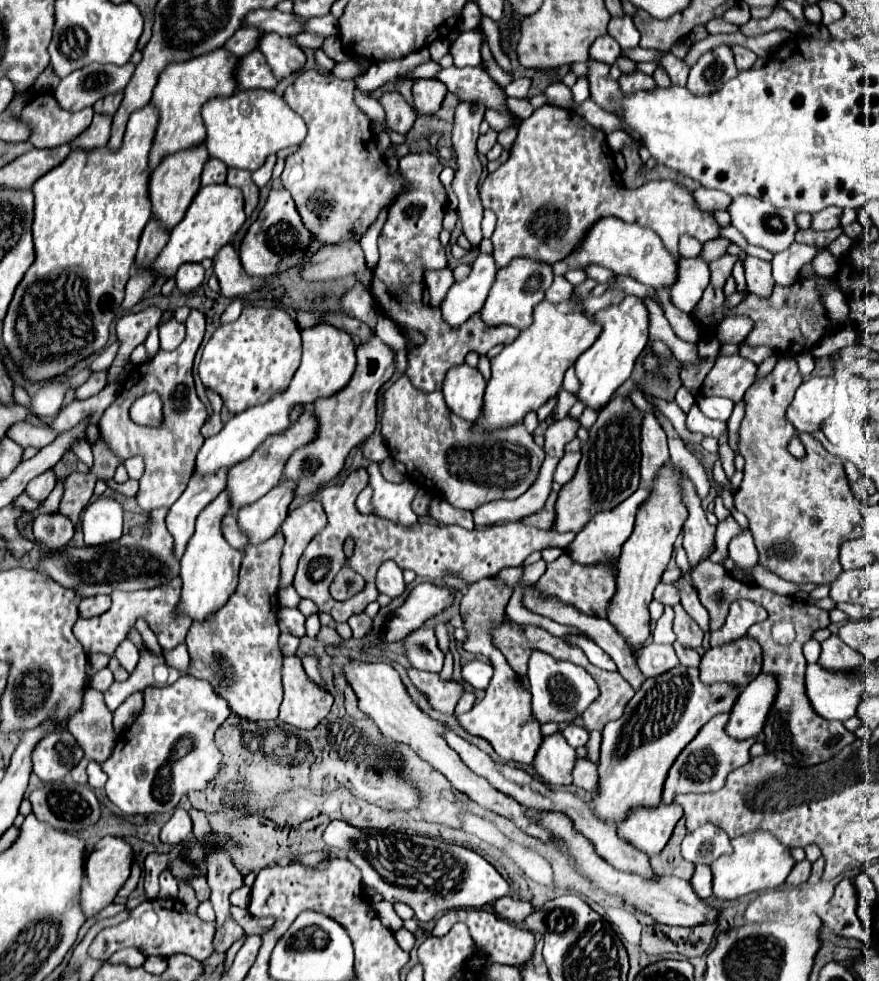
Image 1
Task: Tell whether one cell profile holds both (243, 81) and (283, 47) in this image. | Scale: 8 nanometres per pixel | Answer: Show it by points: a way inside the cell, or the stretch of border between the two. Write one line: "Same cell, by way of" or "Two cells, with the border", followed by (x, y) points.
Two cells, with the border (257, 49), (260, 50), (262, 54), (264, 54), (265, 59), (268, 61), (269, 67), (272, 69), (274, 76), (279, 81)

